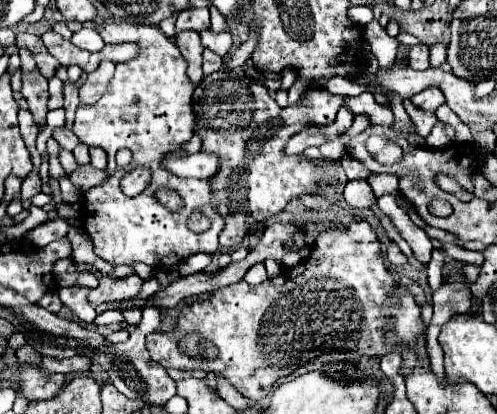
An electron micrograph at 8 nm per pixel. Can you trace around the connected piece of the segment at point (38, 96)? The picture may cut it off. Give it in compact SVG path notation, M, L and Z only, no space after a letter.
M20 47L20 59L22 59L22 95L26 97L30 105L30 113L34 115L34 121L38 121L38 129L42 129L42 121L46 119L46 103L48 103L48 83L38 73L36 61L32 59L30 51L26 47Z

